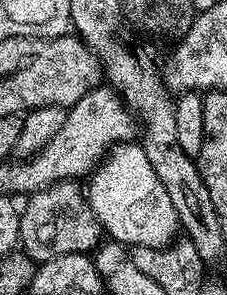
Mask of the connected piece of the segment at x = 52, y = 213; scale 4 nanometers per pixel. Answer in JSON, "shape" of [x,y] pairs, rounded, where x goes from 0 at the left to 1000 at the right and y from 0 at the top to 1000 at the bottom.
{"shape":[[[326,614],[238,620],[110,678],[115,705],[88,715],[79,793],[110,861],[154,895],[207,892],[282,858],[396,858],[454,820],[454,776],[392,708],[366,637],[344,631]]]}

